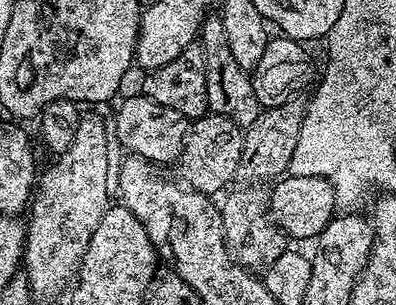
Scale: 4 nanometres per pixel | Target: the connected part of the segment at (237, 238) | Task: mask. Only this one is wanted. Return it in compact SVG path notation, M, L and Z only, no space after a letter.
M255 183L248 184L243 188L247 189L232 188L222 198L224 201L221 201L221 212L223 214L225 239L231 256L239 264L248 266L255 271L266 271L270 265L277 263L277 259L281 259L283 253L288 252L289 238L271 220L268 190Z

